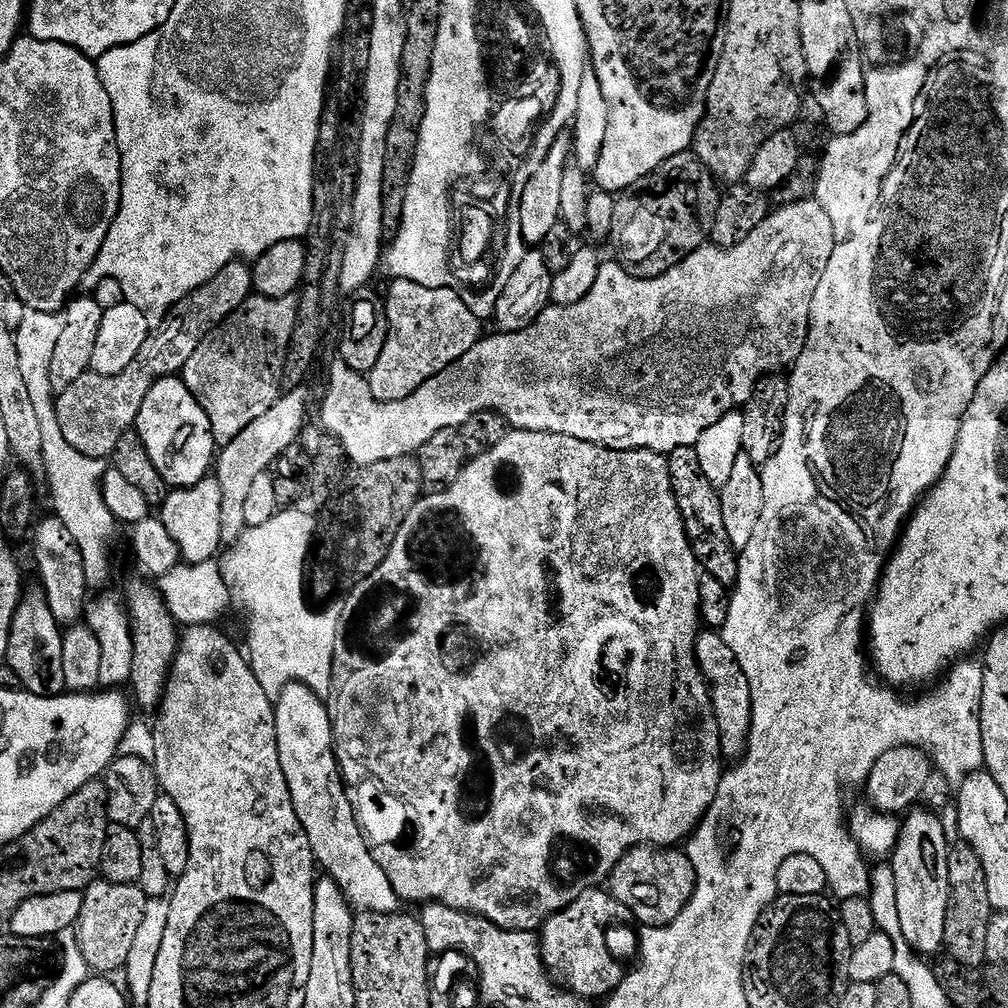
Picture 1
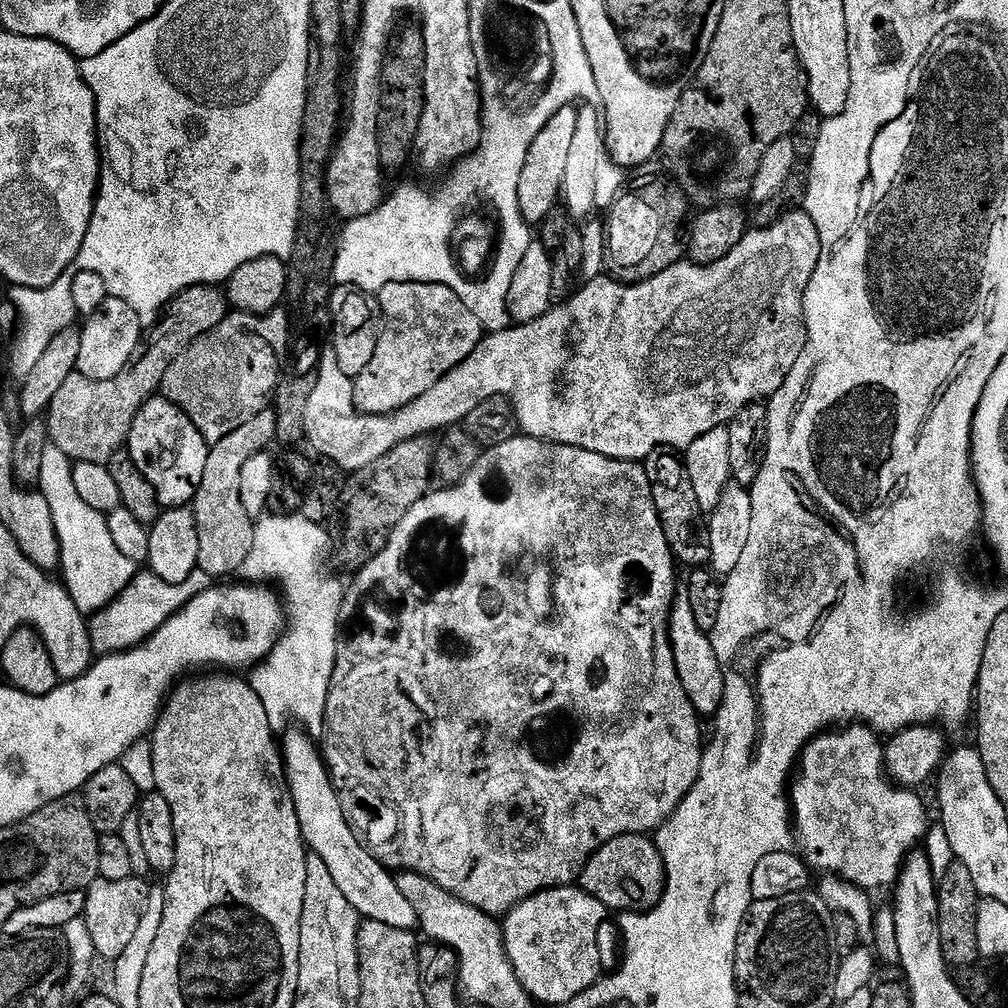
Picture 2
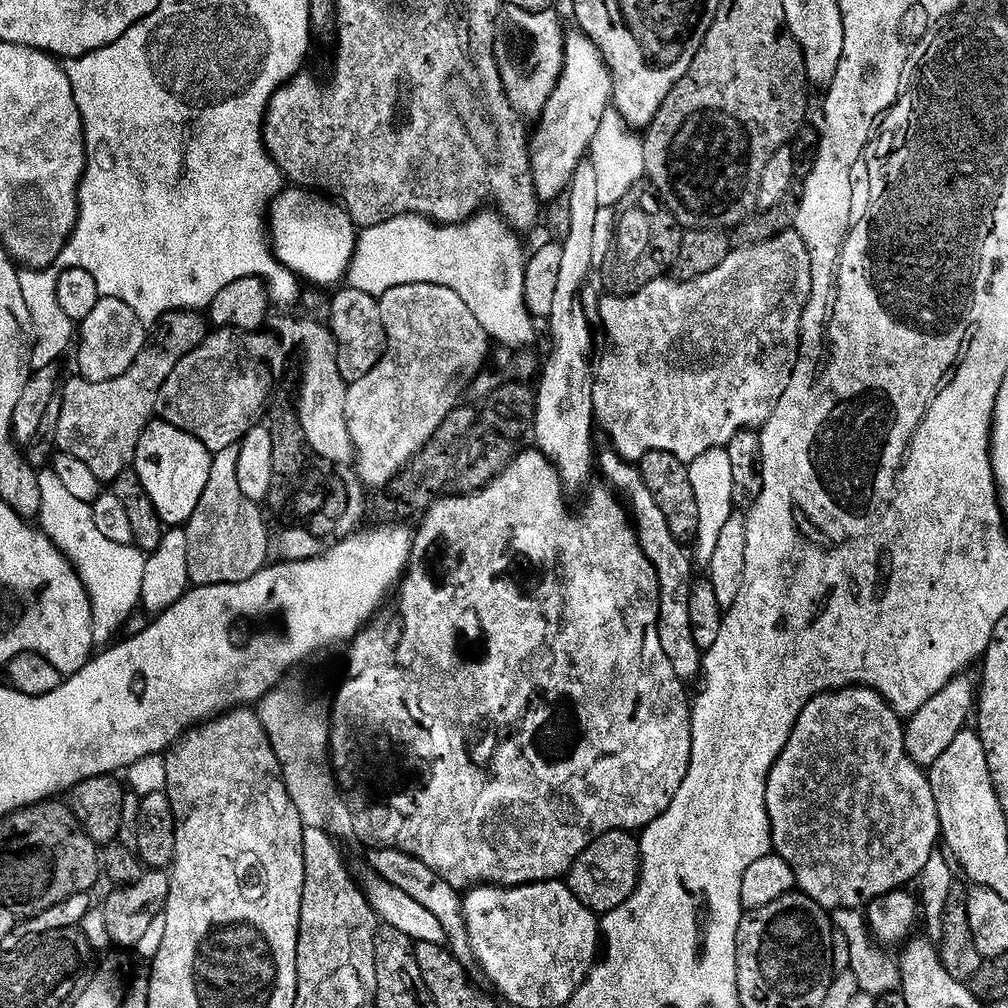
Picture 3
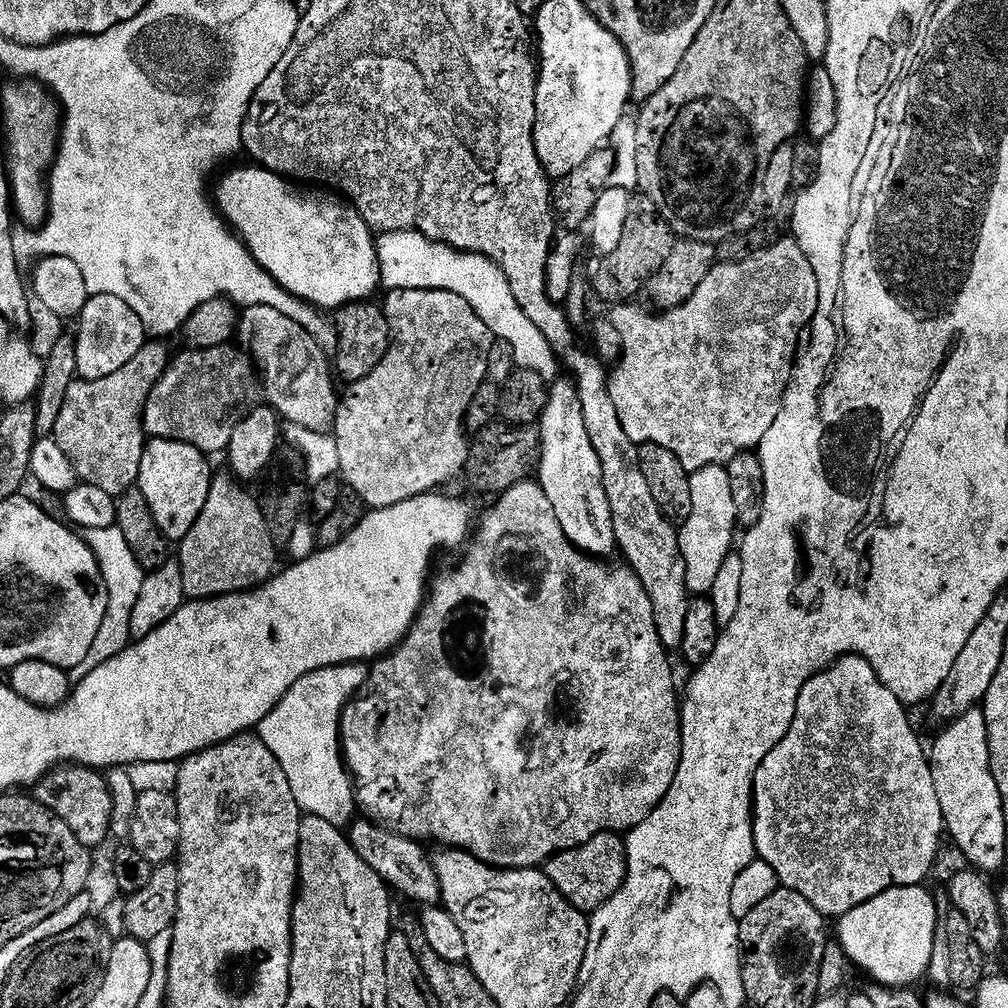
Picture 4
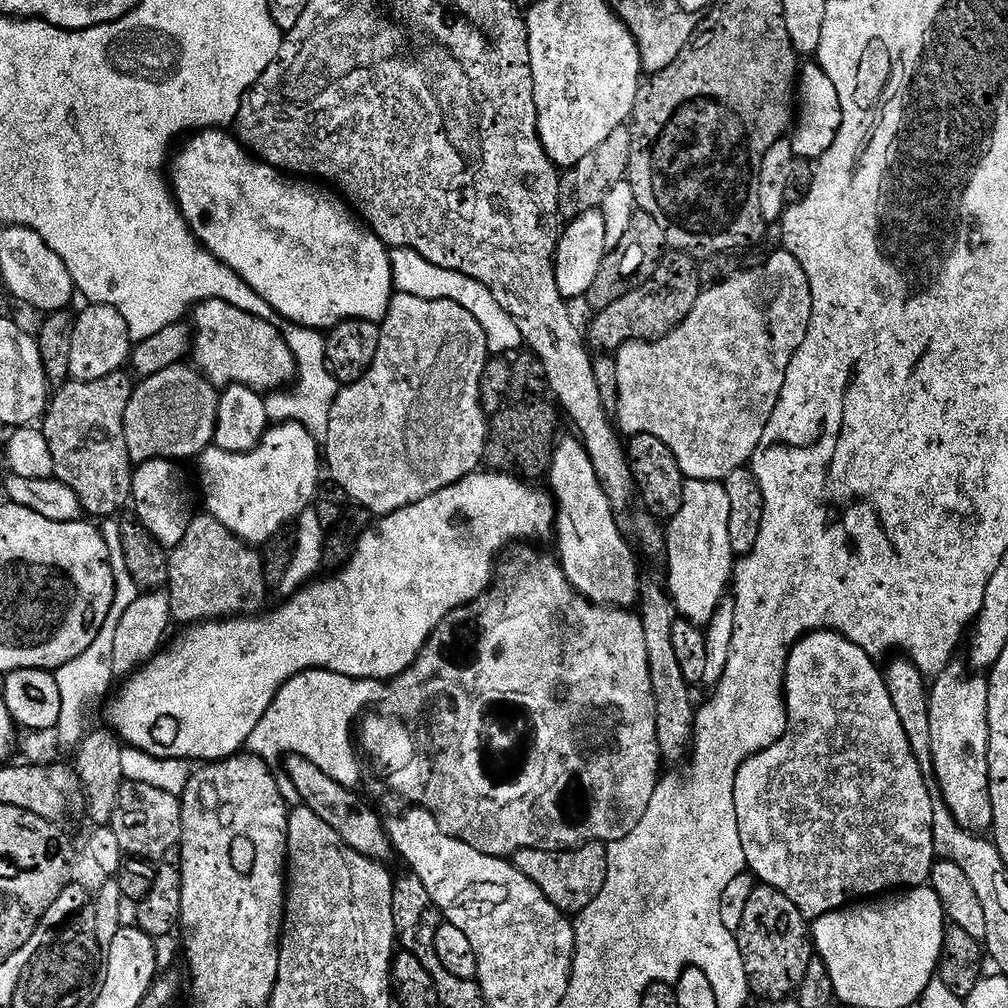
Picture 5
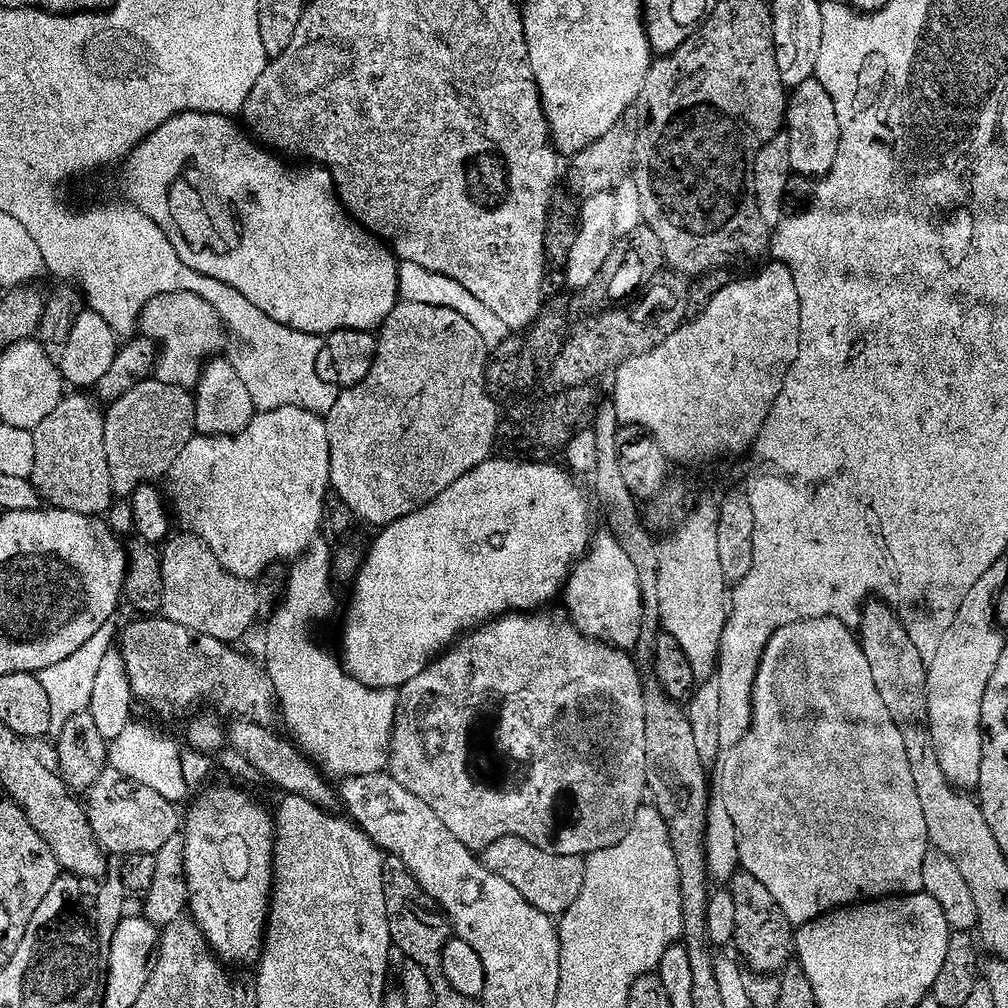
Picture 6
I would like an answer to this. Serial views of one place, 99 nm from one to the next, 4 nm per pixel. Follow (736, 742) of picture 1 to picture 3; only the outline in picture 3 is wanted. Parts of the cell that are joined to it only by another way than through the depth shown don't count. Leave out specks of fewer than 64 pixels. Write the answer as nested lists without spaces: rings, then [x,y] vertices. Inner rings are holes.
[[[607,450],[608,452],[599,453],[598,456],[598,472],[601,472],[608,481],[617,489],[625,488],[628,496],[632,499],[630,503],[630,515],[634,521],[634,527],[638,535],[640,535],[640,545],[646,554],[646,558],[652,564],[652,568],[656,572],[656,583],[658,585],[658,607],[660,610],[660,625],[658,626],[658,638],[662,638],[662,650],[666,654],[666,658],[670,658],[670,666],[674,666],[674,670],[678,674],[678,678],[685,682],[691,682],[692,679],[699,677],[702,672],[702,653],[700,647],[694,642],[694,630],[690,630],[690,590],[694,579],[694,560],[684,549],[685,545],[677,540],[676,536],[670,530],[670,522],[666,522],[666,514],[662,514],[662,510],[658,506],[658,502],[654,498],[654,494],[649,490],[648,485],[644,482],[644,473],[633,461],[623,460],[615,450]]]

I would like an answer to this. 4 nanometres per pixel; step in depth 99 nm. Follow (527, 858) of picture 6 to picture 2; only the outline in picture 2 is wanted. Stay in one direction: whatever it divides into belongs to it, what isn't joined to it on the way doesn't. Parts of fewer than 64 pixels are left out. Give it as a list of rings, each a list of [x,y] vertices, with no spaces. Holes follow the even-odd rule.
[[[626,834],[614,838],[596,852],[578,881],[579,887],[604,903],[605,909],[625,912],[646,912],[656,907],[664,897],[666,873],[664,859],[656,848],[655,839],[644,834]]]

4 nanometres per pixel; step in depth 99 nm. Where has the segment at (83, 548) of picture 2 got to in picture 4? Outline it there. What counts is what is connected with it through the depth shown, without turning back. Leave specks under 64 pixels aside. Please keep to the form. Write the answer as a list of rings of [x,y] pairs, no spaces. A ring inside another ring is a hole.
[[[120,528],[85,531],[83,538],[90,546],[90,550],[94,550],[94,558],[102,570],[102,578],[108,591],[108,605],[106,618],[102,618],[102,627],[98,630],[98,638],[94,638],[94,646],[90,646],[90,654],[86,654],[86,658],[82,658],[82,662],[71,669],[71,679],[76,682],[83,676],[90,675],[98,666],[102,666],[102,662],[110,662],[110,658],[122,654],[122,650],[126,650],[129,644],[133,643],[130,618],[134,616],[134,605],[138,603],[138,594],[142,594],[142,582],[146,575],[144,567],[134,558],[130,550],[130,542],[122,538]]]

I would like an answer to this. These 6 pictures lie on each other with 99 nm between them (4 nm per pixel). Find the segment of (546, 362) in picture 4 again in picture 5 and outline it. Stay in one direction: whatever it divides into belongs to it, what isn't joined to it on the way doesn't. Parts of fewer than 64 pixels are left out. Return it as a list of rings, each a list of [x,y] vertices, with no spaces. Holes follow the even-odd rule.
[[[393,248],[390,255],[392,257],[392,287],[396,292],[414,294],[414,298],[458,302],[458,306],[462,306],[462,310],[470,310],[470,314],[474,314],[474,318],[478,318],[478,326],[482,326],[482,330],[486,334],[489,353],[508,354],[504,352],[512,351],[515,353],[524,344],[518,326],[514,326],[514,318],[510,318],[510,314],[506,314],[506,310],[502,310],[502,306],[498,306],[494,294],[490,294],[490,290],[486,290],[486,286],[482,286],[482,282],[461,272],[434,266],[434,262],[426,262],[426,258],[422,258],[422,254],[409,248]]]

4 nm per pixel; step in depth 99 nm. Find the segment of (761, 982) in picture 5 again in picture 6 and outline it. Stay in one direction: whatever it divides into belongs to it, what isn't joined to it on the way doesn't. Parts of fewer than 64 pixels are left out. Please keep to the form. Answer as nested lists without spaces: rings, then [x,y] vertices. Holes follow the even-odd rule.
[[[737,871],[730,881],[730,891],[736,903],[735,921],[737,923],[735,946],[740,947],[745,965],[753,964],[753,969],[764,974],[780,974],[793,963],[796,956],[796,932],[794,925],[782,914],[782,906],[774,902],[774,894],[754,878],[754,874]]]

